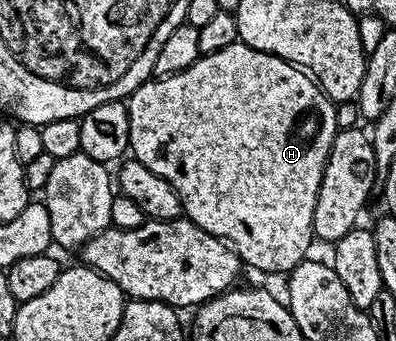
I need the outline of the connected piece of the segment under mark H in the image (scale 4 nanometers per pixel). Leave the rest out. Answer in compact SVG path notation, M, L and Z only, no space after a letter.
M240 42L227 46L223 50L215 50L215 54L200 56L187 70L174 76L150 78L127 97L129 105L129 152L132 159L143 162L147 170L159 174L179 194L184 215L195 226L207 230L207 234L215 234L220 240L230 244L241 255L242 265L258 268L261 272L282 272L288 274L295 266L310 255L309 243L314 243L313 223L315 222L315 206L319 198L319 190L325 179L325 163L329 161L329 153L339 131L337 127L337 104L326 94L316 79L306 69L290 64L288 60L272 56L270 52L260 52Z

